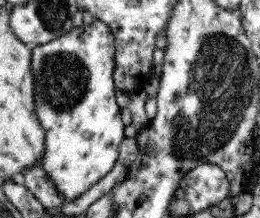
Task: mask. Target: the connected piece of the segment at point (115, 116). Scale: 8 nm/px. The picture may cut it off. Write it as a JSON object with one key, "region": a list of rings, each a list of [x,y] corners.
{"region":[[[92,20],[90,24],[83,24],[78,28],[69,30],[68,33],[53,38],[50,42],[32,46],[32,71],[36,80],[36,110],[40,120],[44,122],[44,128],[48,130],[48,150],[43,158],[42,168],[48,175],[50,180],[54,181],[54,185],[58,187],[60,193],[64,193],[68,200],[76,200],[88,191],[101,178],[104,178],[110,170],[112,170],[119,154],[118,148],[124,140],[124,122],[122,122],[122,109],[118,100],[116,100],[115,70],[116,70],[116,35],[106,22],[102,20]]]}

